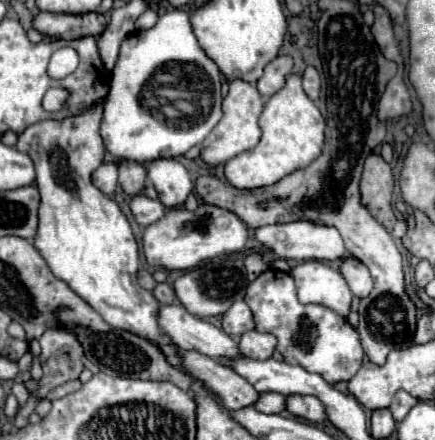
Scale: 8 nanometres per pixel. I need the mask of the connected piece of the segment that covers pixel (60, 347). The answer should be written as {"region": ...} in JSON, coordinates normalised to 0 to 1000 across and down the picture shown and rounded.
{"region":[[[117,748],[103,752],[90,770],[94,780],[94,834],[99,857],[94,866],[62,866],[67,889],[85,889],[85,902],[99,907],[117,884],[131,875],[145,875],[149,866],[177,861],[191,843],[191,789],[182,789],[182,775],[172,761],[145,748]]]}

